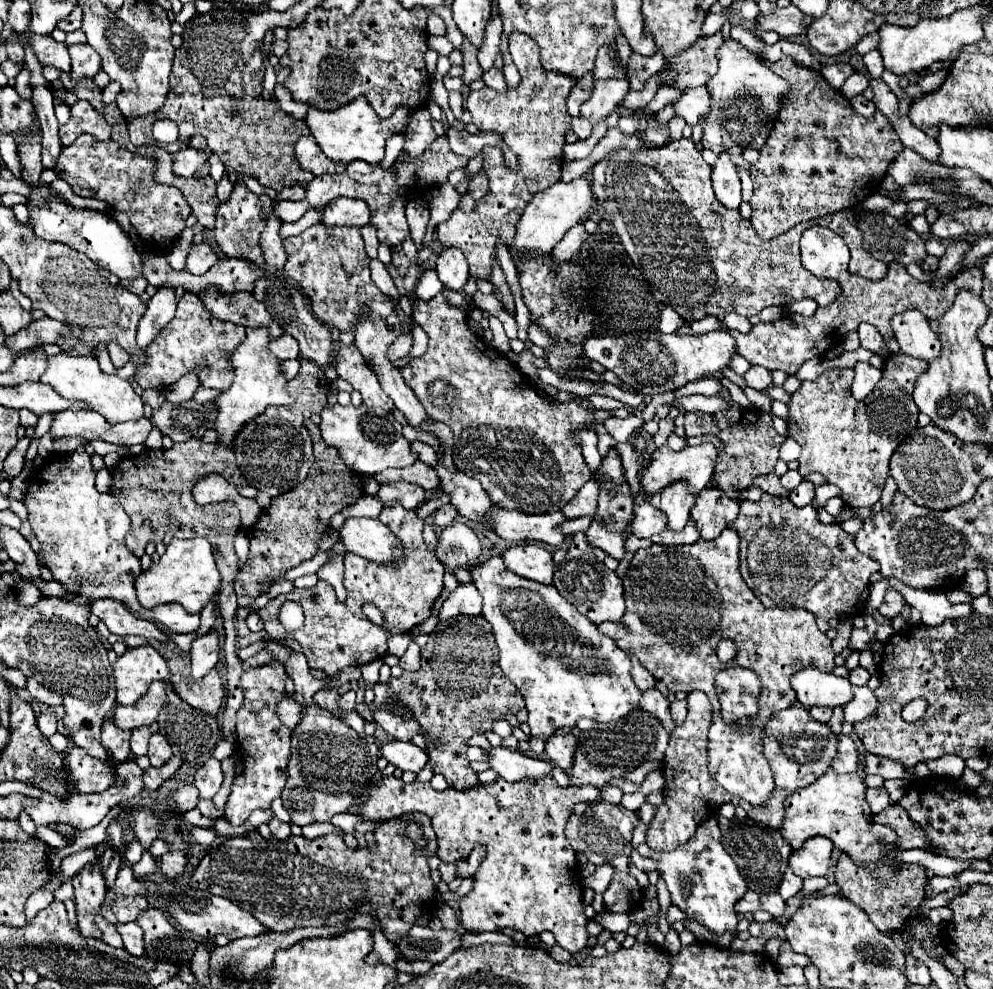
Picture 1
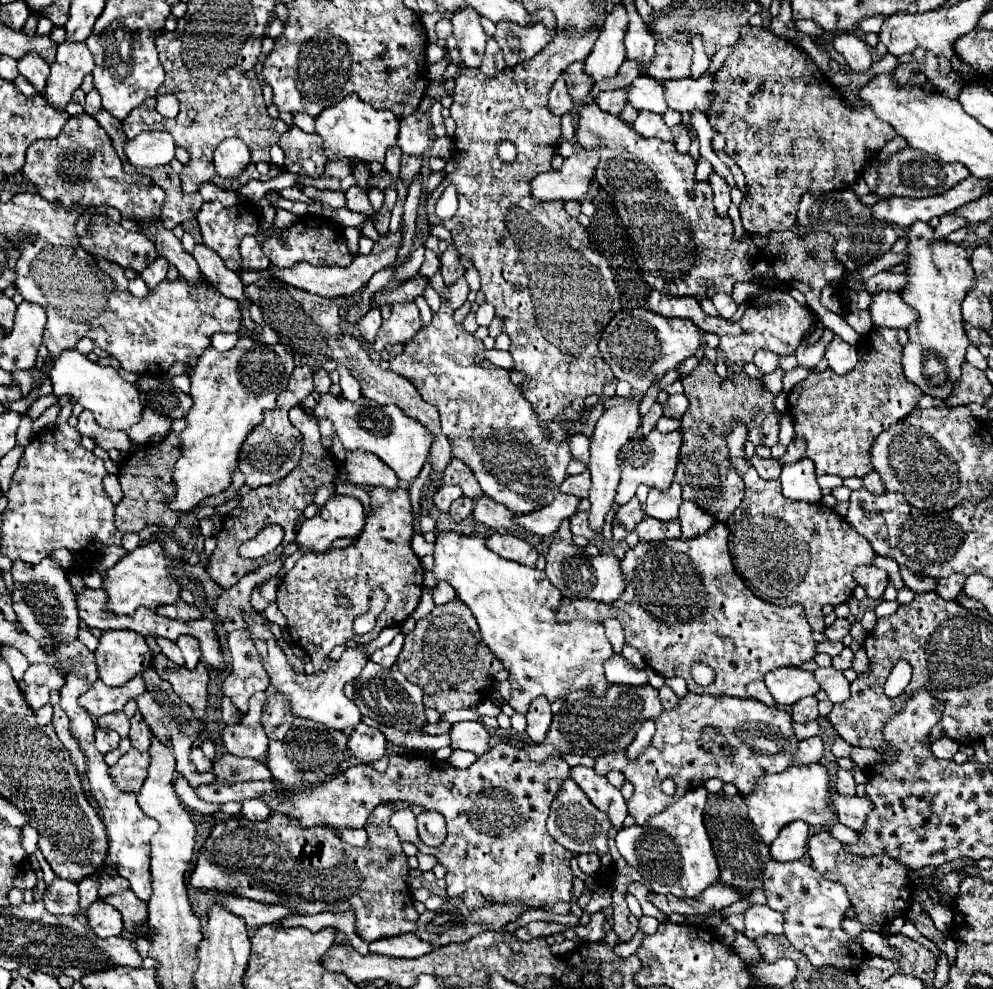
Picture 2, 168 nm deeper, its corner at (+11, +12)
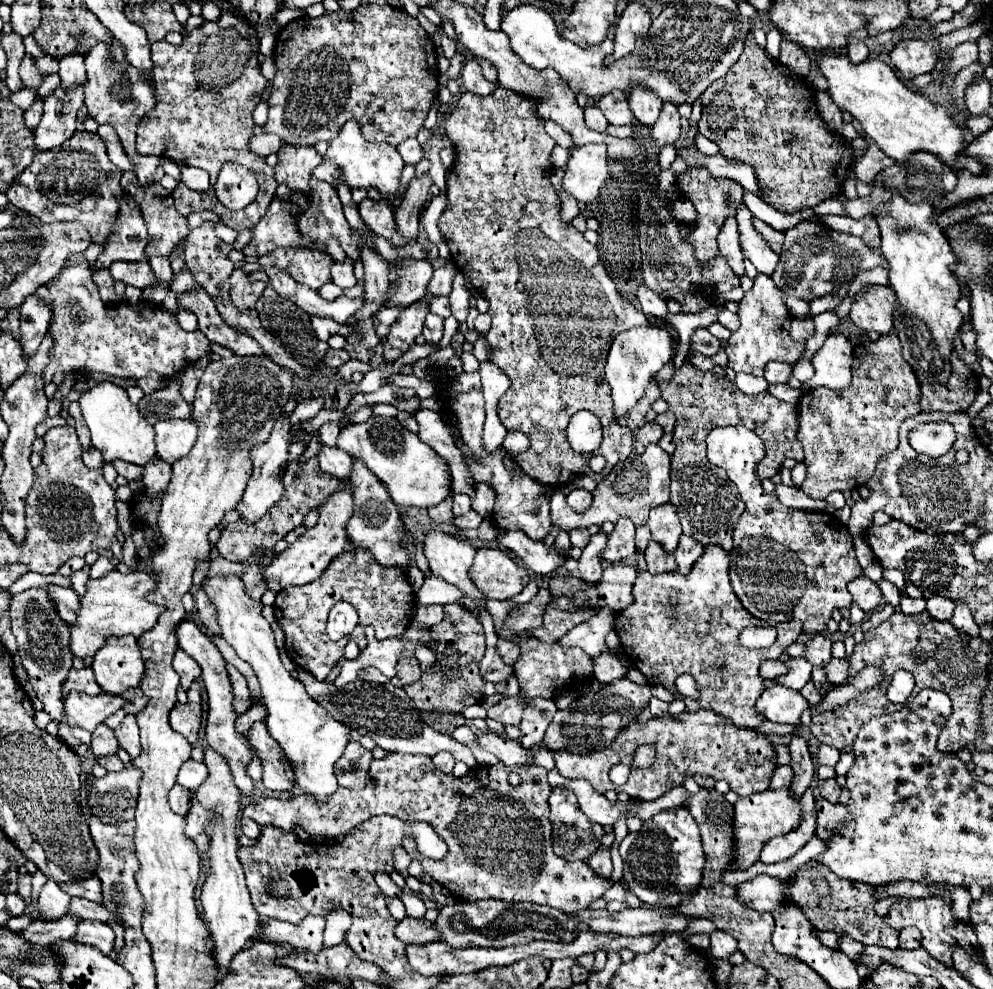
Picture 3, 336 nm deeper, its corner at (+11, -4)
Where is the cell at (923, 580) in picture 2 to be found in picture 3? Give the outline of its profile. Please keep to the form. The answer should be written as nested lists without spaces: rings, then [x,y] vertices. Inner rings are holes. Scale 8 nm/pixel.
[[[886,568],[886,570],[884,570],[884,578],[886,578],[886,580],[890,580],[892,584],[896,584],[900,592],[904,592],[906,582],[904,582],[904,574],[902,574],[900,570],[890,570],[890,568]]]

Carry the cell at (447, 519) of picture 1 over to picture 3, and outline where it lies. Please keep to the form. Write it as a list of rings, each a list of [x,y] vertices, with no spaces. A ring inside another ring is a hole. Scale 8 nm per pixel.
[[[454,494],[454,516],[462,516],[464,512],[470,510],[470,496],[468,494]]]

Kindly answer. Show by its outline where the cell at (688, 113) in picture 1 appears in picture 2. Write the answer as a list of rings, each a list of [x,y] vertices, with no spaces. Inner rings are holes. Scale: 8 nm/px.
[[[640,76],[628,86],[628,102],[636,110],[650,110],[656,114],[664,114],[668,104],[664,100],[664,82],[652,76]]]

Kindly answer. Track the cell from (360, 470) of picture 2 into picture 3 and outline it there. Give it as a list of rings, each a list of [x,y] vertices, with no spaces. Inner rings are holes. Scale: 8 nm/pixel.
[[[326,444],[320,446],[318,452],[318,462],[320,462],[320,470],[328,472],[340,480],[346,480],[350,476],[352,470],[352,456],[348,456],[344,450],[340,448],[330,448]]]

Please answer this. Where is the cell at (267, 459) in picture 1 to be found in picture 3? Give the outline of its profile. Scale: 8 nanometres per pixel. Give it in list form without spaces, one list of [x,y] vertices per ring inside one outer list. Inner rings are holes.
[[[280,416],[274,424],[274,430],[268,438],[268,442],[260,444],[260,446],[254,446],[252,452],[250,452],[250,460],[252,460],[252,476],[248,480],[248,486],[244,490],[244,496],[242,500],[238,502],[236,510],[240,514],[240,518],[244,522],[256,522],[260,520],[272,504],[276,504],[282,496],[284,496],[284,486],[282,486],[282,472],[280,472],[280,466],[286,462],[288,458],[288,434],[290,434],[290,420],[288,416]]]

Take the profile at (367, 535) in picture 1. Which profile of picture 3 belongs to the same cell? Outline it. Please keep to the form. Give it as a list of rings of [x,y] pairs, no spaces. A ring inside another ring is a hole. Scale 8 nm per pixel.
[[[344,486],[342,490],[334,492],[324,506],[320,506],[320,514],[318,514],[318,524],[314,528],[308,528],[294,544],[288,544],[288,548],[284,552],[280,552],[264,570],[264,582],[266,588],[272,592],[282,592],[284,588],[290,586],[302,586],[308,582],[314,582],[316,578],[320,578],[320,574],[324,574],[326,566],[330,564],[330,560],[334,556],[338,556],[340,552],[346,550],[348,546],[348,536],[346,536],[346,522],[350,520],[354,510],[352,504],[352,490],[348,486]]]

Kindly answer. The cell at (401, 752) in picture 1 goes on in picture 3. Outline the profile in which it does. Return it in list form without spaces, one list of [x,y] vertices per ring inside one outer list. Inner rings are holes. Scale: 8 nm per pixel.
[[[348,742],[344,756],[340,756],[334,768],[338,784],[350,790],[362,790],[366,784],[370,762],[372,754],[368,750],[364,750],[358,742]]]

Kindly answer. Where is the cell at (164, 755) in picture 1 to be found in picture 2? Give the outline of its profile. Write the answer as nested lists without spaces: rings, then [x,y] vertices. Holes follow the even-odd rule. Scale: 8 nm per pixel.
[[[140,712],[134,714],[134,718],[130,720],[130,724],[132,724],[132,728],[130,728],[132,748],[136,748],[140,752],[146,752],[150,748],[150,744],[152,744],[152,736],[154,736],[152,730],[150,730],[150,726],[144,722],[144,718],[142,718]]]

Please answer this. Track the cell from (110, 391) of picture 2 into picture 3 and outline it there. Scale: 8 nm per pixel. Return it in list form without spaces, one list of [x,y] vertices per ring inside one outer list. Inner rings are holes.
[[[100,382],[92,390],[86,390],[78,402],[82,408],[82,416],[90,428],[92,444],[102,452],[104,462],[120,458],[124,462],[144,466],[146,462],[156,458],[154,426],[140,416],[138,408],[128,400],[126,390],[112,382]]]

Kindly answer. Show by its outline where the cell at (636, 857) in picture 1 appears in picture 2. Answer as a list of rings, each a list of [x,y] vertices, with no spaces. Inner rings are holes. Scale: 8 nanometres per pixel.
[[[574,766],[570,772],[570,778],[574,778],[574,782],[586,792],[591,802],[608,814],[614,827],[618,830],[623,828],[628,812],[626,812],[624,798],[616,786],[606,782],[604,776],[598,776],[594,768],[586,768],[586,766]]]

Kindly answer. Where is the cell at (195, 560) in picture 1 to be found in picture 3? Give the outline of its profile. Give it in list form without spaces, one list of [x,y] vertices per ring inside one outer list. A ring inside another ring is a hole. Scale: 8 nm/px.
[[[118,570],[108,572],[98,580],[88,580],[84,596],[80,596],[80,612],[76,624],[70,624],[70,652],[72,656],[86,658],[94,656],[108,636],[134,634],[136,638],[156,626],[162,606],[150,604],[144,596],[156,588],[154,576],[146,572],[120,574]]]

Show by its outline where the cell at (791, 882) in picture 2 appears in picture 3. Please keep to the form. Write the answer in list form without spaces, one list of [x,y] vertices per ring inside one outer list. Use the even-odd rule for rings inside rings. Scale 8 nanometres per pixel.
[[[760,874],[748,882],[742,882],[736,886],[736,898],[746,904],[748,908],[754,910],[762,910],[762,912],[772,912],[784,906],[784,890],[786,882],[768,876],[768,874]]]

